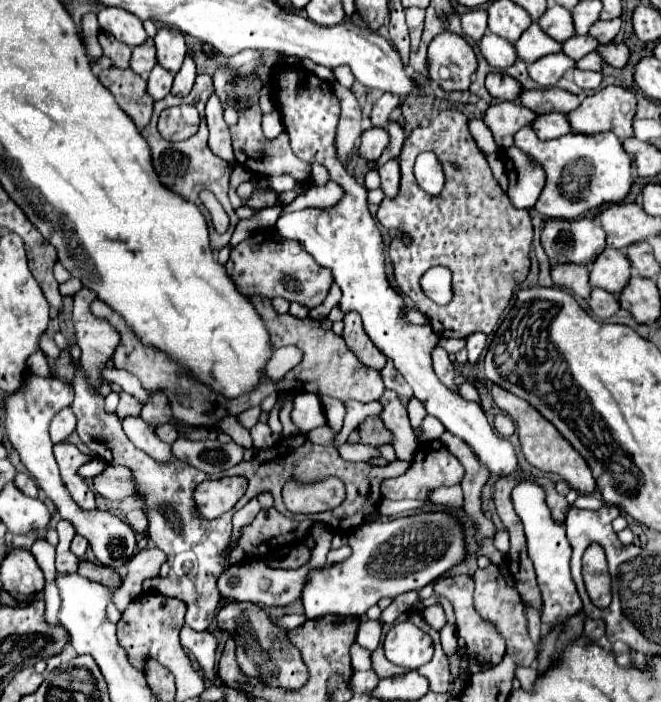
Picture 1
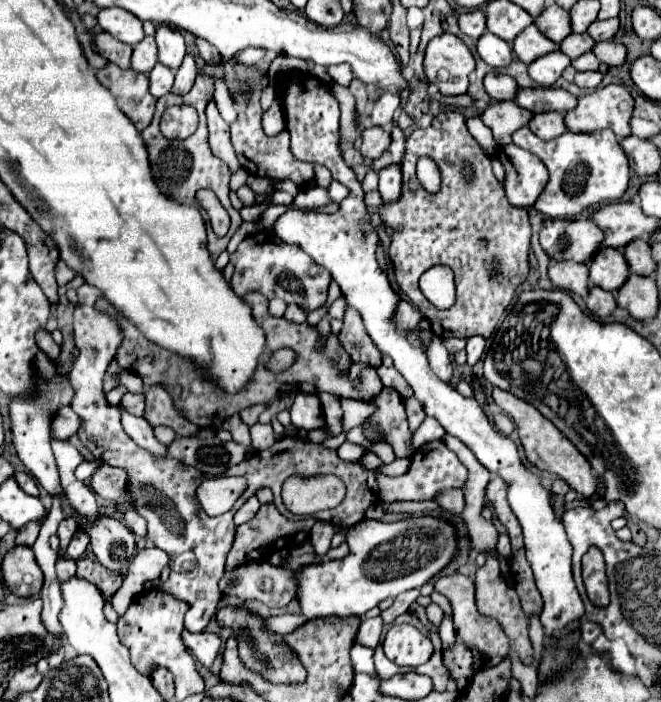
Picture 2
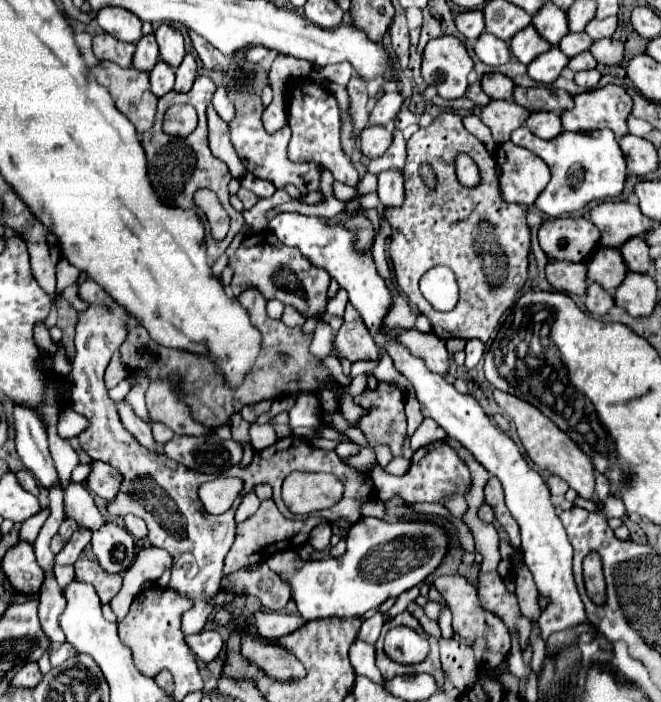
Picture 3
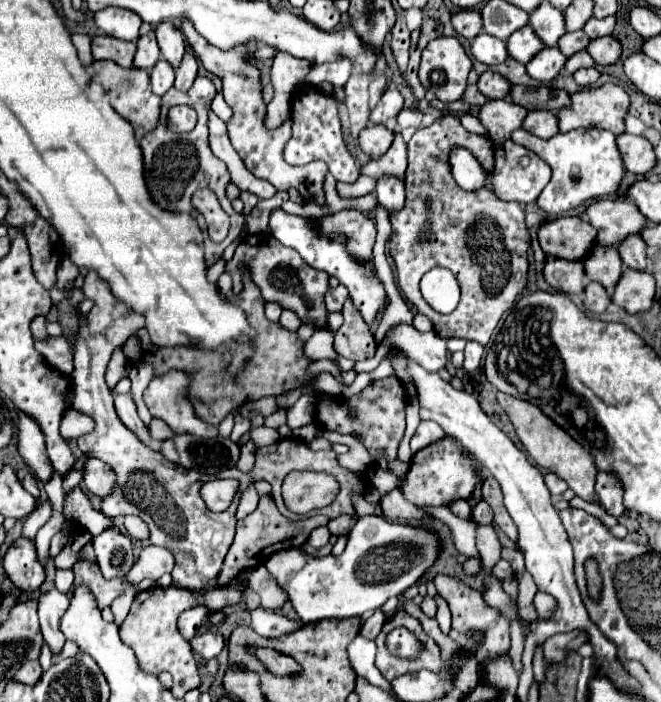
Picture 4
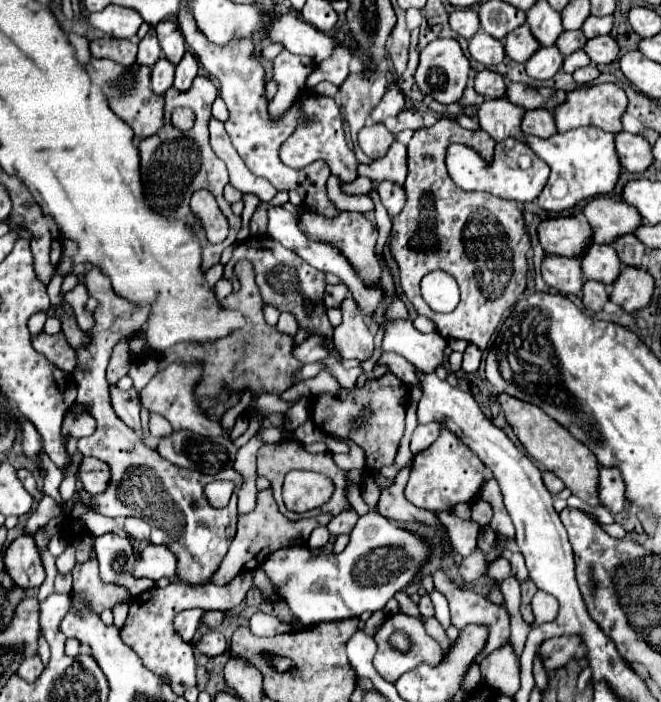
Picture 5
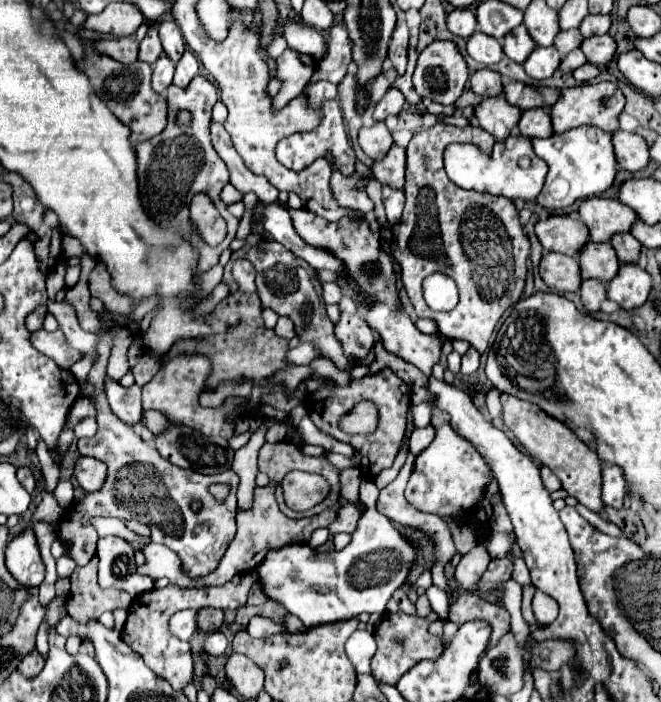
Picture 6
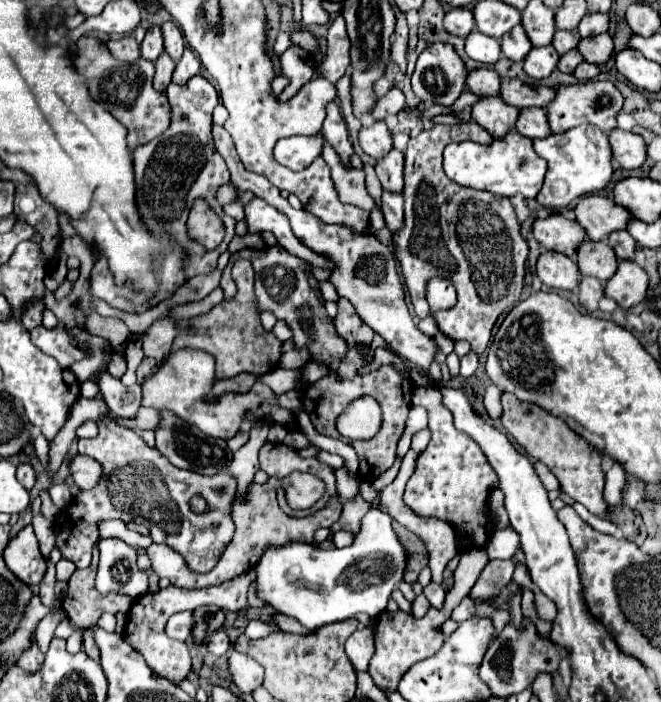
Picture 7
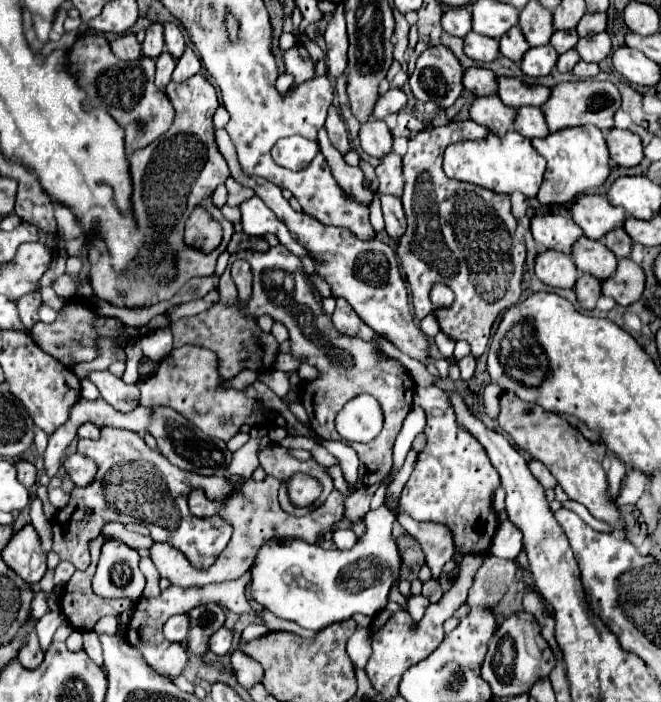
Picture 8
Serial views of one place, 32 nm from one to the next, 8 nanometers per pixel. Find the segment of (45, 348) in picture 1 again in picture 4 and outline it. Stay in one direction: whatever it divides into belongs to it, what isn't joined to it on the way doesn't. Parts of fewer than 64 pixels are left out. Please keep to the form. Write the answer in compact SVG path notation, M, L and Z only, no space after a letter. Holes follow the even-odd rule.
M36 316L34 320L32 320L32 324L30 324L30 330L32 330L32 334L34 334L34 338L36 340L44 340L44 336L48 336L48 332L46 332L46 318L44 316Z

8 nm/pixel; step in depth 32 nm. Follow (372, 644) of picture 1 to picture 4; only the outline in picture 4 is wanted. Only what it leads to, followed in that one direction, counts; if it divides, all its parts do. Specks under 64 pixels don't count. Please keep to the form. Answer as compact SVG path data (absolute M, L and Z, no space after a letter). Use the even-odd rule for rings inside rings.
M376 610L366 622L364 622L364 626L362 626L362 630L360 630L360 634L362 636L366 636L366 638L370 638L370 640L374 640L374 636L380 632L380 628L382 628L382 624L386 622L386 616L384 616L384 612L382 610Z

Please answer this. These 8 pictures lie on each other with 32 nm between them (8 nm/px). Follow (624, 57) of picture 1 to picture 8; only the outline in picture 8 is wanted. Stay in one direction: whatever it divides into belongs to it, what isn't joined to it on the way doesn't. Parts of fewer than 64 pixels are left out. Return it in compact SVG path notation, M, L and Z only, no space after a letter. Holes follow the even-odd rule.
M600 32L590 38L580 38L576 44L576 52L586 62L602 62L610 54L612 42L606 32Z

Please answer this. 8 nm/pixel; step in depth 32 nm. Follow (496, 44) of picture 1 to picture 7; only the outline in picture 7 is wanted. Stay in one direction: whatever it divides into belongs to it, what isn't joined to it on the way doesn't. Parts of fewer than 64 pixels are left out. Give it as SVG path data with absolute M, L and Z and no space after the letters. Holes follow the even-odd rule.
M472 30L466 36L466 54L472 60L484 62L484 64L494 64L502 56L502 50L500 50L500 42L496 38L488 38L488 36Z

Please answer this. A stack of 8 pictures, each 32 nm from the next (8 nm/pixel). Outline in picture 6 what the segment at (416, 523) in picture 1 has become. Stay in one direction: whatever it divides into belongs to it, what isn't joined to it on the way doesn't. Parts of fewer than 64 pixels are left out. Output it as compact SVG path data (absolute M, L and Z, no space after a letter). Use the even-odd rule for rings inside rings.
M362 479L359 497L367 510L352 534L352 542L344 550L316 552L308 544L288 544L270 550L256 568L262 594L280 604L288 614L298 616L308 630L348 620L362 612L382 614L394 590L406 582L414 562L414 548L392 526L390 518L376 509L379 493L373 479Z

